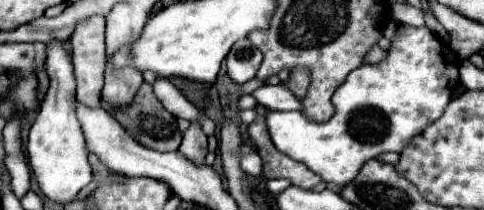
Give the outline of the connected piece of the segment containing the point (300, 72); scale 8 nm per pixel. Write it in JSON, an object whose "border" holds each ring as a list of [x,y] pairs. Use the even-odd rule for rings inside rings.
{"border":[[[295,68],[291,70],[291,76],[289,76],[289,82],[285,84],[287,88],[291,88],[291,92],[297,96],[297,98],[303,98],[305,92],[307,92],[307,86],[309,86],[309,74],[305,68]]]}

